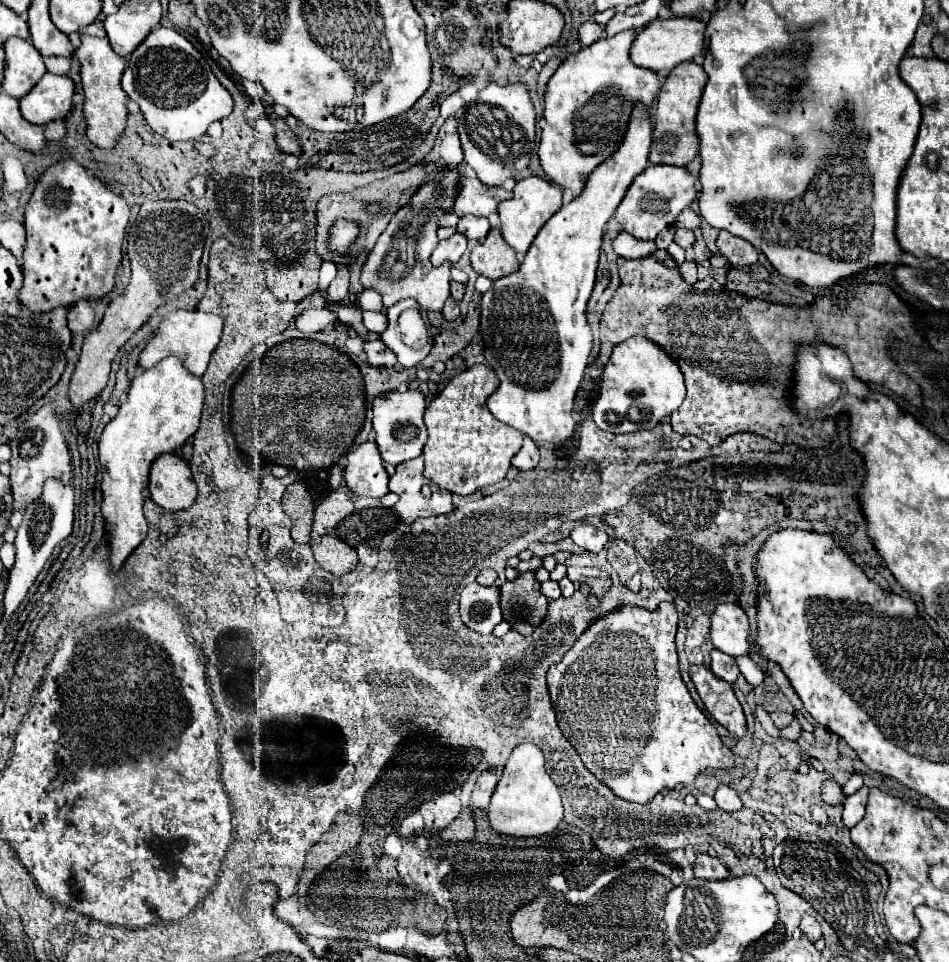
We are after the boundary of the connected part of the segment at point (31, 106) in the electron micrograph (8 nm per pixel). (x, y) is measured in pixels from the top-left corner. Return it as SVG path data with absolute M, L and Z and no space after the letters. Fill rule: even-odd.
M46 73L28 95L20 99L20 113L34 125L64 119L72 109L74 81Z

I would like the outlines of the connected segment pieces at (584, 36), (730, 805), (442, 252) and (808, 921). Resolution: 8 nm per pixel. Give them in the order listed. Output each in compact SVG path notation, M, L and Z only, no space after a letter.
M586 21L578 27L578 41L582 45L592 45L596 43L598 39L604 37L604 27L598 25L598 23L592 23L592 21Z
M724 783L718 787L714 799L716 799L718 807L720 807L722 811L726 811L726 813L734 813L734 811L742 809L742 801L740 801L740 797L736 795L736 791L730 789L730 787L724 785Z
M454 233L452 237L440 241L438 247L436 247L436 249L432 251L432 255L430 255L432 265L438 267L438 265L442 265L442 261L456 263L456 261L462 257L462 253L466 251L466 243L468 243L468 241L466 241L466 237L464 237L462 233Z
M804 915L804 917L802 917L800 929L802 929L802 933L810 939L810 943L816 943L816 941L822 937L822 931L820 931L818 921L816 921L814 917L810 917L810 915Z

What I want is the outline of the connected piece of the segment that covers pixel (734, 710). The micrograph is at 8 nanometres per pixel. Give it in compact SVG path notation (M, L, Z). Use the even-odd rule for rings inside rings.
M690 665L690 677L696 685L700 699L704 701L708 713L726 727L732 735L742 737L746 733L746 719L742 713L742 705L738 703L734 689L730 683L718 679L704 665Z

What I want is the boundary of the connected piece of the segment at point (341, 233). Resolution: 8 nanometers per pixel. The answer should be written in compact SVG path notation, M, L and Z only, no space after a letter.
M336 219L328 231L328 247L340 255L348 255L350 245L358 239L360 225L350 219Z

